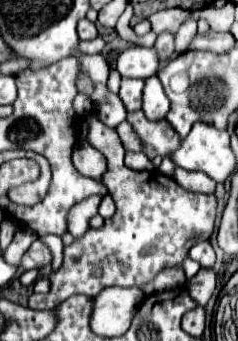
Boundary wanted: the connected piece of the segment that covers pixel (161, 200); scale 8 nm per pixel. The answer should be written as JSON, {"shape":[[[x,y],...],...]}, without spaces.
{"shape":[[[95,114],[89,116],[89,144],[107,158],[103,184],[117,204],[113,218],[105,220],[101,230],[89,228],[81,240],[65,248],[63,266],[51,274],[51,292],[29,298],[33,310],[53,310],[73,294],[97,296],[107,286],[141,286],[167,268],[181,264],[189,248],[203,238],[209,238],[215,224],[215,196],[183,190],[173,178],[157,170],[137,172],[123,162],[123,144],[113,128],[107,128]]]}

